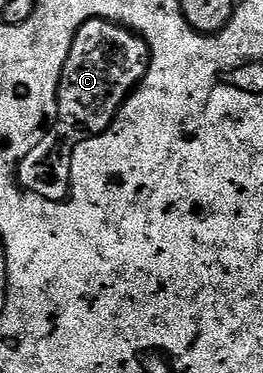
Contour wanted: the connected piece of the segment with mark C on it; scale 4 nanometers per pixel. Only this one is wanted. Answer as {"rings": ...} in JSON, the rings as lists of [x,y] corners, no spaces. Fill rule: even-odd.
{"rings":[[[91,19],[74,35],[73,43],[62,66],[56,95],[56,113],[52,123],[42,138],[32,144],[25,152],[16,171],[16,182],[24,191],[54,203],[63,202],[70,194],[71,150],[70,145],[102,135],[110,130],[114,117],[123,106],[127,96],[142,82],[150,63],[147,43],[138,34],[122,24],[111,23],[105,19]]]}

